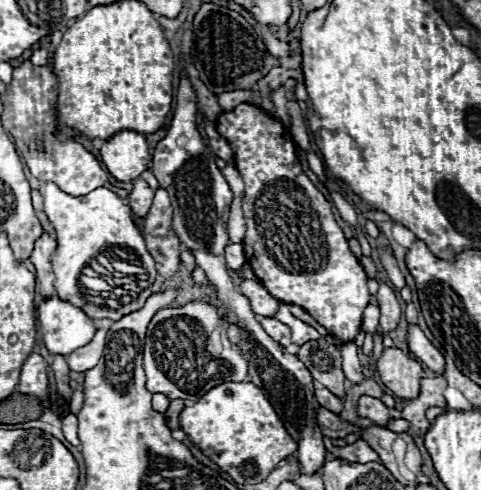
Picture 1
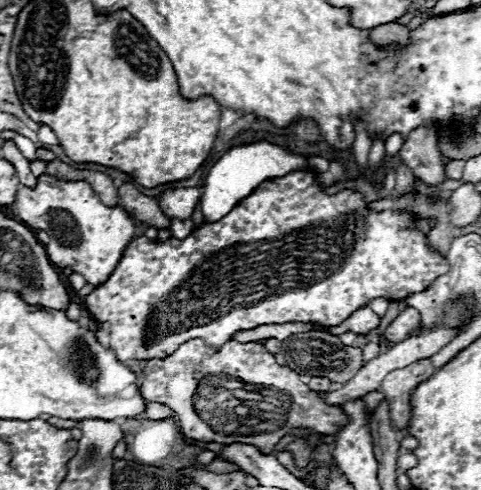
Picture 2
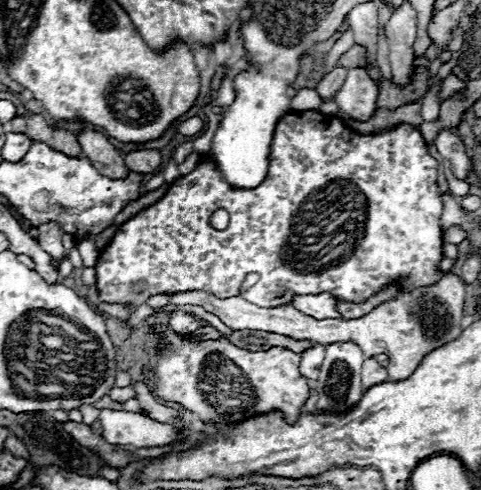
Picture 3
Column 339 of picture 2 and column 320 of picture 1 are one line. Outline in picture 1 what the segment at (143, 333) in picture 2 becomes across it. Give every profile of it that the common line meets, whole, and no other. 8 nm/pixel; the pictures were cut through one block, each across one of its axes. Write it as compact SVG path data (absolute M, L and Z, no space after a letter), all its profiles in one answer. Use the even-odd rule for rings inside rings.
M238 104L230 112L222 112L216 120L216 128L222 138L228 140L234 152L234 164L244 180L244 218L246 218L246 236L244 236L244 254L250 262L260 284L276 298L286 304L302 306L316 322L320 322L334 338L352 342L360 332L362 312L370 304L370 292L366 286L366 272L360 266L358 258L350 252L348 240L340 226L334 220L332 204L324 198L322 192L308 180L302 172L302 164L296 154L296 146L290 138L288 128L274 116L266 114L262 108L252 104Z

